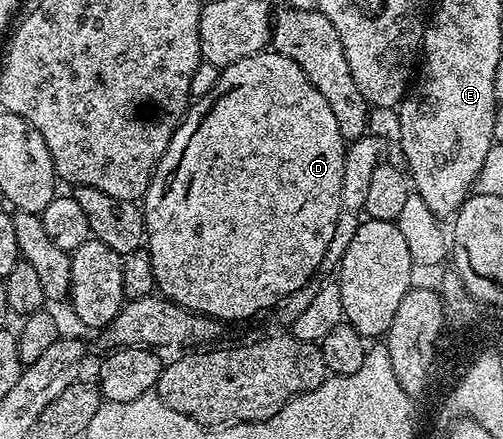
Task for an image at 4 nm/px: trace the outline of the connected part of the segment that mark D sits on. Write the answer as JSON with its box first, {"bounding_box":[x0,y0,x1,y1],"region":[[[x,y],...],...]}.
{"bounding_box":[141,50,346,322],"region":[[[264,50],[253,54],[249,58],[241,58],[237,62],[233,62],[227,68],[222,69],[217,78],[217,82],[213,86],[213,90],[209,90],[209,94],[198,97],[198,99],[194,101],[193,106],[188,107],[187,115],[179,121],[177,130],[173,134],[173,138],[169,142],[169,146],[165,150],[161,162],[155,168],[151,176],[146,195],[143,196],[141,200],[143,223],[145,225],[145,247],[151,254],[156,289],[158,289],[166,299],[172,300],[174,304],[180,304],[182,308],[186,308],[189,312],[200,312],[203,316],[212,316],[217,321],[226,322],[226,320],[247,320],[250,316],[255,316],[258,312],[265,311],[270,304],[271,307],[278,305],[281,298],[293,294],[298,288],[305,287],[312,277],[314,277],[311,275],[313,275],[315,271],[317,273],[320,271],[323,259],[325,258],[325,250],[329,250],[329,242],[333,239],[333,228],[337,226],[337,218],[341,210],[341,174],[345,174],[346,153],[345,141],[341,130],[337,130],[337,118],[333,118],[333,110],[329,110],[329,102],[325,102],[325,98],[321,98],[321,94],[309,82],[309,78],[301,70],[301,66],[297,66],[297,62],[285,58],[280,52]]]}

